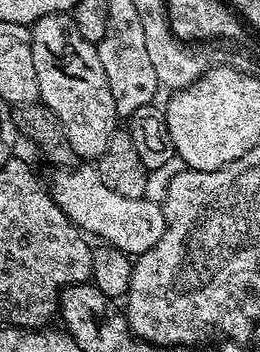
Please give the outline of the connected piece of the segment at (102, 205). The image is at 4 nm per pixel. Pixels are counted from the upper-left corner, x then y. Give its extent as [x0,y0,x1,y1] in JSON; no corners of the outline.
[49,164,167,256]

